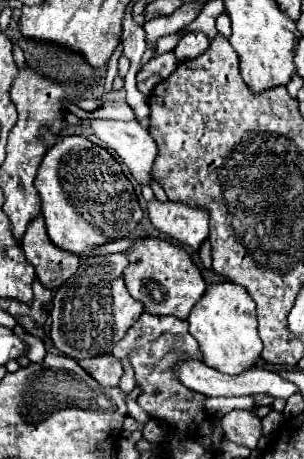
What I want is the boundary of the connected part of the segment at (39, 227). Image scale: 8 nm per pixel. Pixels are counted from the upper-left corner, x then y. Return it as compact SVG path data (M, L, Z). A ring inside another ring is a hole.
M42 216L30 222L22 240L22 250L26 254L26 260L36 268L36 278L40 284L50 290L60 288L60 284L64 284L64 280L68 280L80 264L80 258L76 254L64 252L48 240Z

